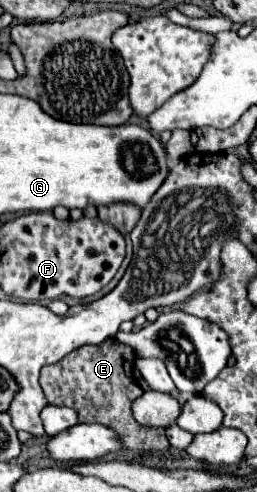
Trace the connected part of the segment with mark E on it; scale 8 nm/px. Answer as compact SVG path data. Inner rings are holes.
M116 338L104 340L100 346L80 346L58 364L44 366L40 376L40 386L48 404L74 408L78 420L84 424L106 424L116 430L120 442L128 450L168 450L170 444L162 428L146 428L136 424L130 404L144 394L144 390L134 380L134 350L120 344Z

